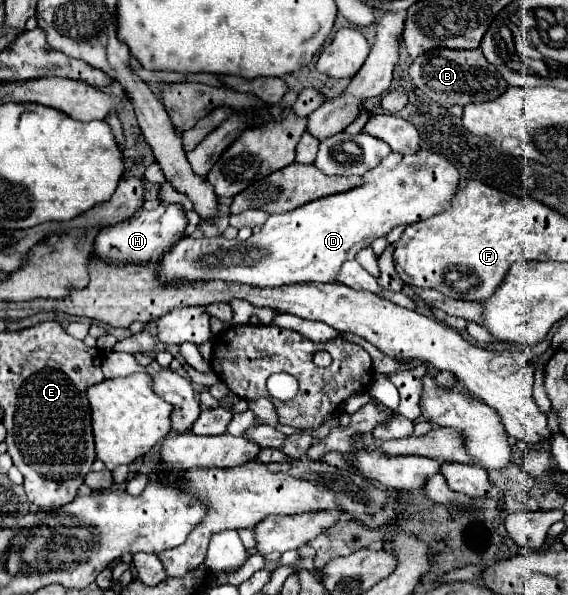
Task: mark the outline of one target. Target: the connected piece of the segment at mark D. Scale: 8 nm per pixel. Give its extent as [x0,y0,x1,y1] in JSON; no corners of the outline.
[162,150,458,286]

